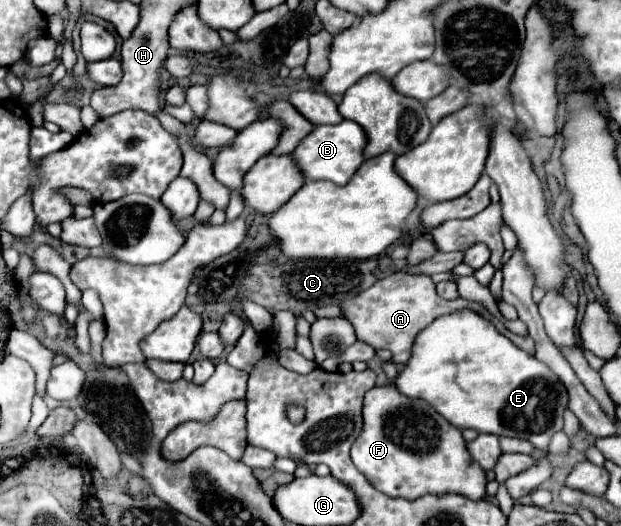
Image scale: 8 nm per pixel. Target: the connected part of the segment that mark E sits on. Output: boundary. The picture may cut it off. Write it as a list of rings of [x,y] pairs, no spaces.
[[[456,311],[430,323],[418,335],[412,357],[396,379],[396,387],[408,397],[420,397],[428,401],[438,413],[444,415],[446,421],[458,429],[470,427],[478,433],[526,439],[544,453],[552,435],[562,429],[564,411],[568,409],[568,391],[564,383],[550,371],[550,367],[546,367],[546,363],[538,361],[534,355],[528,355],[524,349],[516,347],[510,339],[498,333],[490,321],[474,315],[474,311]]]

